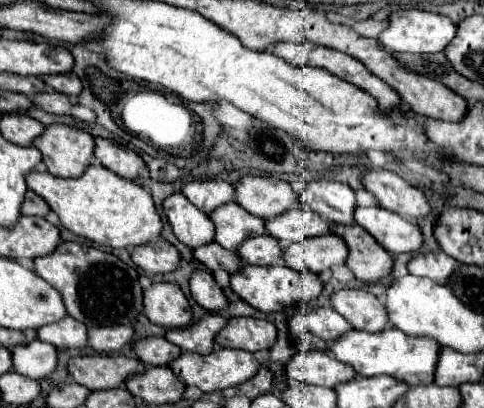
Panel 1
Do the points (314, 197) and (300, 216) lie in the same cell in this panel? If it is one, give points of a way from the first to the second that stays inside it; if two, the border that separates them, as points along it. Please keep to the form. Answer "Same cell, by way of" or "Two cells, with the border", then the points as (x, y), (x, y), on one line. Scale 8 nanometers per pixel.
Two cells, with the border (300, 204), (307, 204), (308, 208), (312, 209), (312, 212), (319, 213), (321, 217), (327, 218), (330, 222), (332, 222), (332, 224)

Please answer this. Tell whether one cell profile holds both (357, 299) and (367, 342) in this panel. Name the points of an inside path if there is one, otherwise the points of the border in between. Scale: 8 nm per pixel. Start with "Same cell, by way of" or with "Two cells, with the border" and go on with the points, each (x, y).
Two cells, with the border (355, 329), (361, 331), (368, 331), (371, 333), (378, 333), (390, 328), (391, 325)

